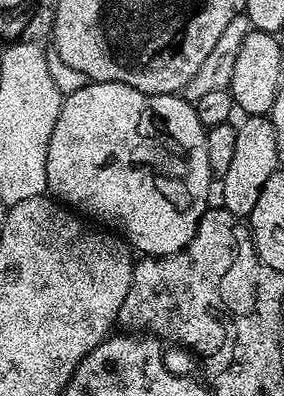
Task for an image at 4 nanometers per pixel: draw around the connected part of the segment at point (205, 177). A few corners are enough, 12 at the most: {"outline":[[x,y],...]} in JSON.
{"outline":[[96,81],[45,159],[64,206],[149,257],[209,208],[194,104]]}

